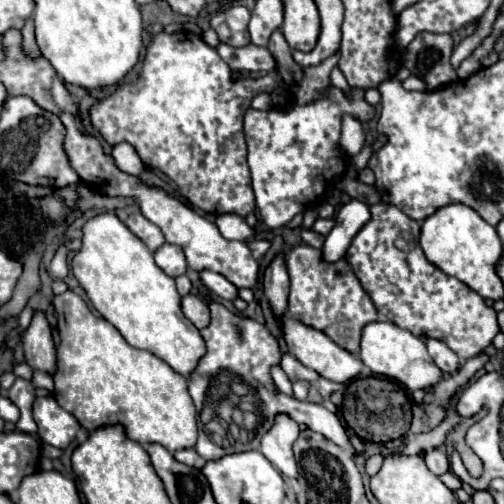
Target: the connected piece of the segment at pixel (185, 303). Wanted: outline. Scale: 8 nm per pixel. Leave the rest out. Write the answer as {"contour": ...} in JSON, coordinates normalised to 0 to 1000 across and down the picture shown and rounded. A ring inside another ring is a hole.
{"contour":[[[373,583],[361,591],[361,619],[365,627],[389,647],[389,651],[405,651],[413,647],[417,635],[417,615],[413,607],[385,583]]]}

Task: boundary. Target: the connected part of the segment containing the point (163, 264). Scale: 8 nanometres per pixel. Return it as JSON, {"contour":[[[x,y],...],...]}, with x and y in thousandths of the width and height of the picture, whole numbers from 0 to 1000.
{"contour":[[[321,484],[310,500],[306,500],[306,516],[310,524],[341,552],[357,548],[357,544],[369,544],[369,508],[361,500],[357,488],[345,488],[345,484]]]}

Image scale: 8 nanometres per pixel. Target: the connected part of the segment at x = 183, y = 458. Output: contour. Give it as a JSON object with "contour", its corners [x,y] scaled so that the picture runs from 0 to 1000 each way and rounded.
{"contour":[[[369,889],[369,893],[353,893],[345,897],[345,909],[369,925],[381,925],[381,929],[401,929],[409,921],[409,913],[385,893],[385,889]]]}

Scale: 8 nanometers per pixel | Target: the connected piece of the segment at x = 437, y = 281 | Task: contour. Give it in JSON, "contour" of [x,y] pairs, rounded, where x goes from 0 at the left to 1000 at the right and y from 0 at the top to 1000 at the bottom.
{"contour":[[[754,401],[734,409],[738,433],[702,468],[687,516],[710,548],[718,571],[734,583],[758,635],[806,651],[821,667],[885,679],[913,714],[956,702],[992,659],[984,615],[960,603],[960,591],[933,575],[909,552],[881,544],[853,524],[833,492],[833,444],[794,413]]]}

